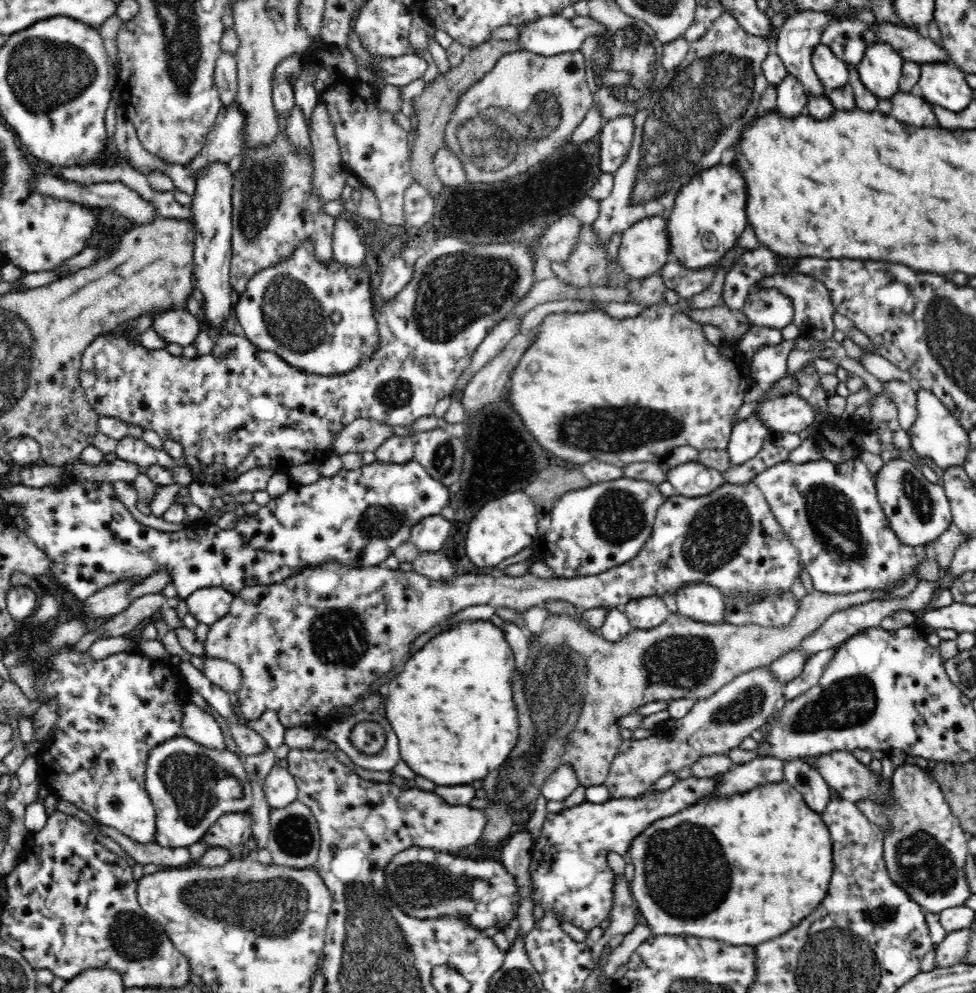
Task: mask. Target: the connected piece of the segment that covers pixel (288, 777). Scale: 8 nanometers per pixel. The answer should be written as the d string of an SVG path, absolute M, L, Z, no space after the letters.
M274 765L263 782L263 791L271 808L284 808L297 798L297 784L287 768Z

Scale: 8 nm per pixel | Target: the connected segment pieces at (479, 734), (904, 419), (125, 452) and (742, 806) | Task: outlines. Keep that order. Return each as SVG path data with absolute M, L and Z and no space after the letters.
M462 619L434 635L416 651L402 674L384 687L383 706L400 738L400 754L410 768L436 784L454 786L486 778L508 760L518 742L518 712L512 704L510 674L516 665L512 647L501 627L489 619Z
M896 379L883 382L882 390L883 394L897 406L900 429L907 430L916 418L915 391L910 387L910 384Z
M126 436L118 442L115 453L118 458L137 464L144 468L150 466L161 466L162 468L171 469L176 464L162 449L149 446L144 439L134 439Z
M786 780L762 784L730 798L714 799L655 820L632 839L628 850L635 866L631 893L651 934L697 936L755 947L786 934L820 906L833 873L832 837L821 814L810 809L804 797Z

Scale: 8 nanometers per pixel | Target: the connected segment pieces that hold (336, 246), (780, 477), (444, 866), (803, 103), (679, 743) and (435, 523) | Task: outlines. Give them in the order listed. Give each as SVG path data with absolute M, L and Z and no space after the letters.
M334 220L331 245L333 256L342 263L359 265L366 259L361 232L353 220Z
M860 458L848 459L841 463L833 463L832 461L822 459L806 462L806 464L792 464L786 460L767 468L764 472L758 473L754 477L753 483L763 492L773 515L778 521L778 525L780 525L788 539L794 544L794 547L797 548L800 560L804 563L804 568L812 577L814 589L819 592L827 593L828 595L847 596L860 592L876 593L877 591L898 589L917 572L921 565L928 563L929 559L933 557L929 546L909 546L897 538L894 529L891 528L888 517L878 502L874 476Z
M408 847L393 856L384 867L385 889L387 896L395 907L410 918L418 920L440 920L444 916L453 916L461 922L466 922L474 930L488 930L498 928L504 931L510 920L518 919L518 910L522 904L520 889L516 877L504 867L498 858L470 858L450 854L426 847Z
M792 74L784 76L784 80L777 85L779 112L783 116L800 116L807 112L807 94L806 88L801 81Z
M761 667L734 677L712 696L697 700L682 718L670 717L652 729L646 738L622 739L603 782L609 798L643 798L650 786L662 776L690 769L704 756L727 754L730 749L738 747L744 738L766 724L777 712L782 703L780 688L776 679L772 679L770 669Z
M442 515L425 516L411 532L411 541L421 552L438 552L450 532L450 522Z

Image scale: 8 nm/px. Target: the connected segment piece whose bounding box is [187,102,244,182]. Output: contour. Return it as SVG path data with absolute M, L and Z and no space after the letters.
M238 104L222 108L216 118L213 130L206 135L201 151L187 164L194 182L202 177L202 172L219 162L227 164L233 156L240 154L241 132L244 131L244 113L238 110Z

